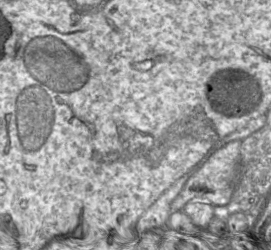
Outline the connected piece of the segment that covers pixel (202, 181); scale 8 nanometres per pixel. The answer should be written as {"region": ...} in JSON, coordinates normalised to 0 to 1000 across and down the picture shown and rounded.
{"region":[[[886,560],[834,576],[723,680],[642,800],[635,852],[705,812],[841,816],[882,704],[886,584]]]}

